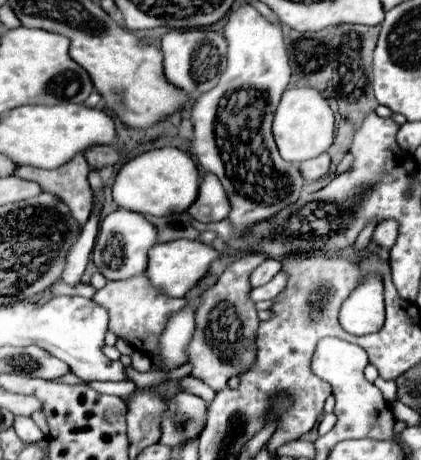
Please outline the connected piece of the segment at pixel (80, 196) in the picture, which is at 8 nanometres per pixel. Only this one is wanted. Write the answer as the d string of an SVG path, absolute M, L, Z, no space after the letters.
M76 156L70 164L64 164L56 170L40 170L34 166L20 166L16 176L26 180L34 180L46 192L54 192L60 200L64 200L72 216L80 222L80 226L88 220L92 210L92 190L88 184L88 164L84 156Z

